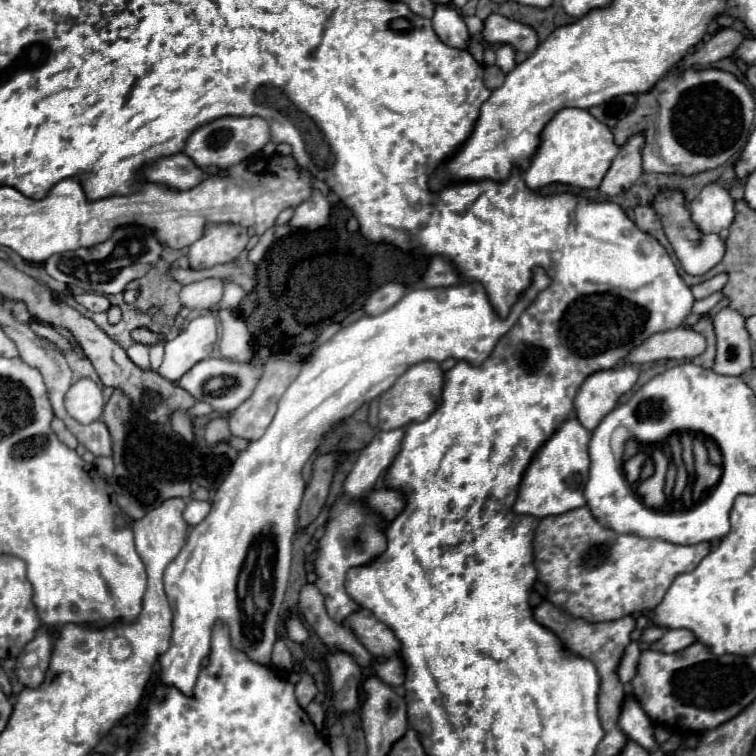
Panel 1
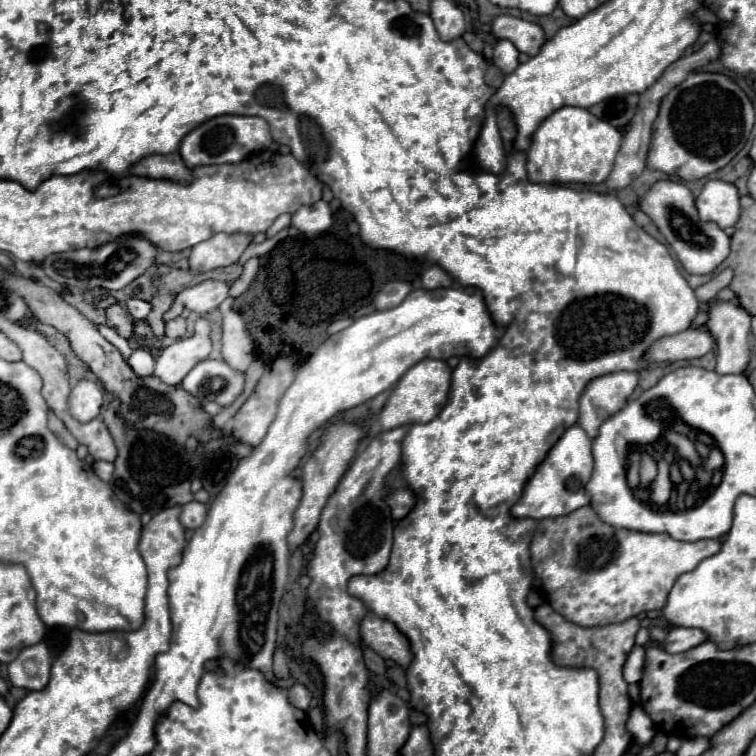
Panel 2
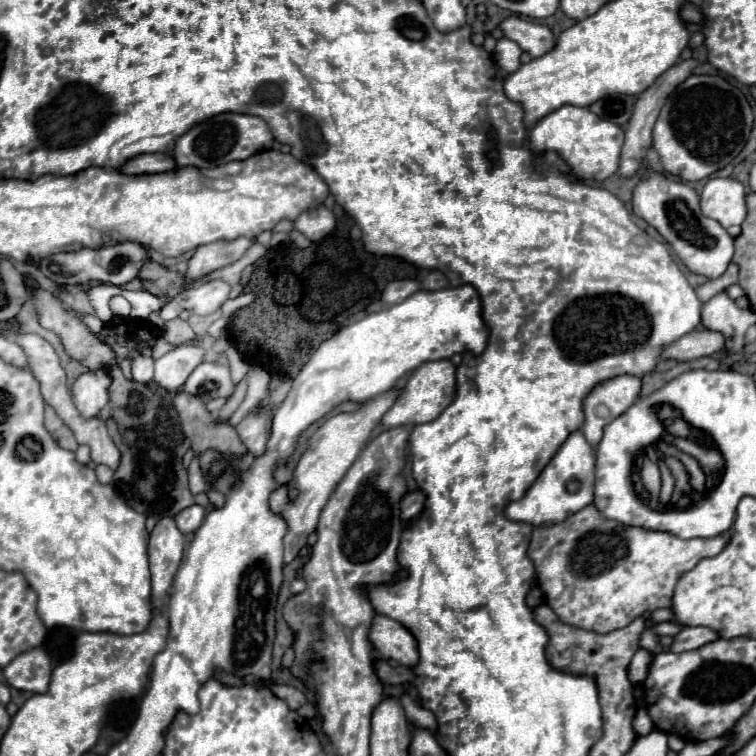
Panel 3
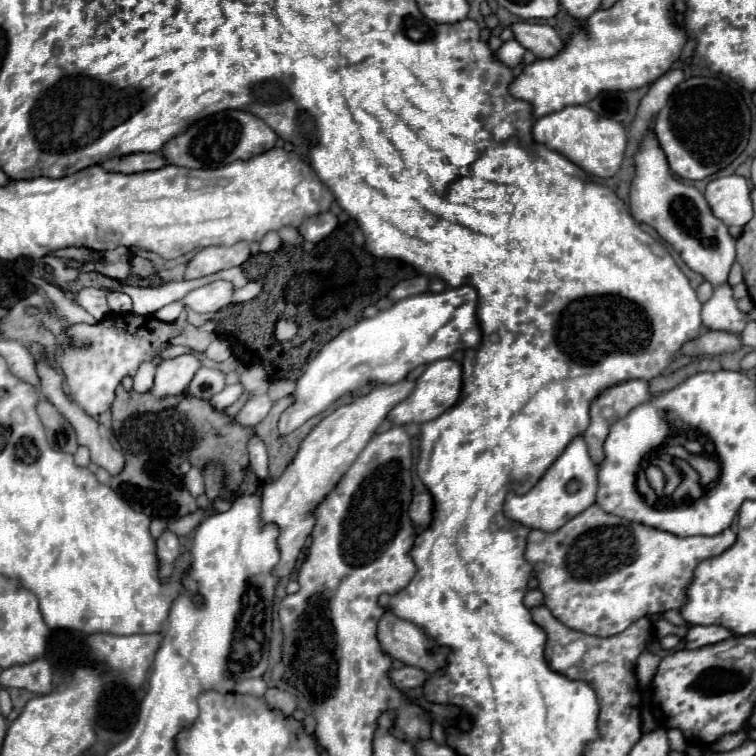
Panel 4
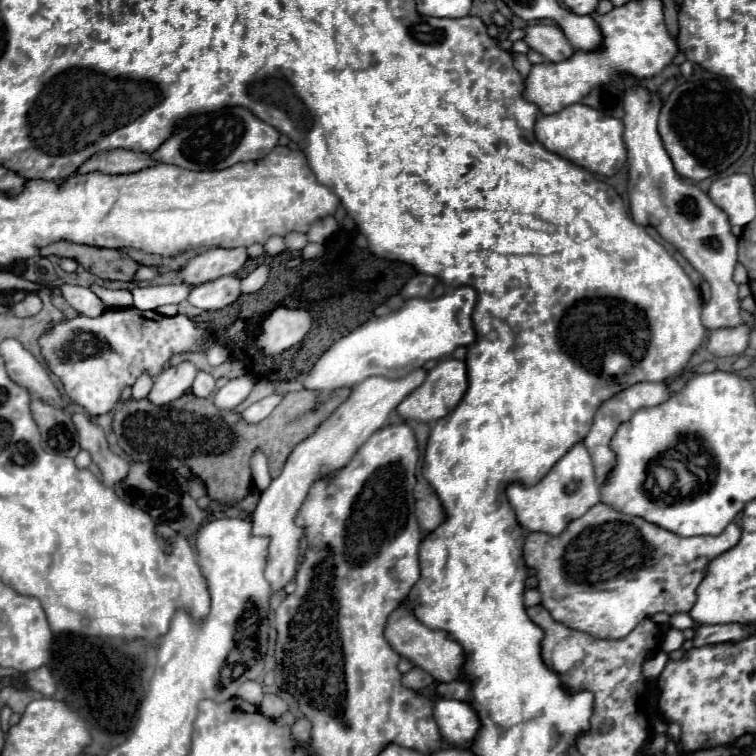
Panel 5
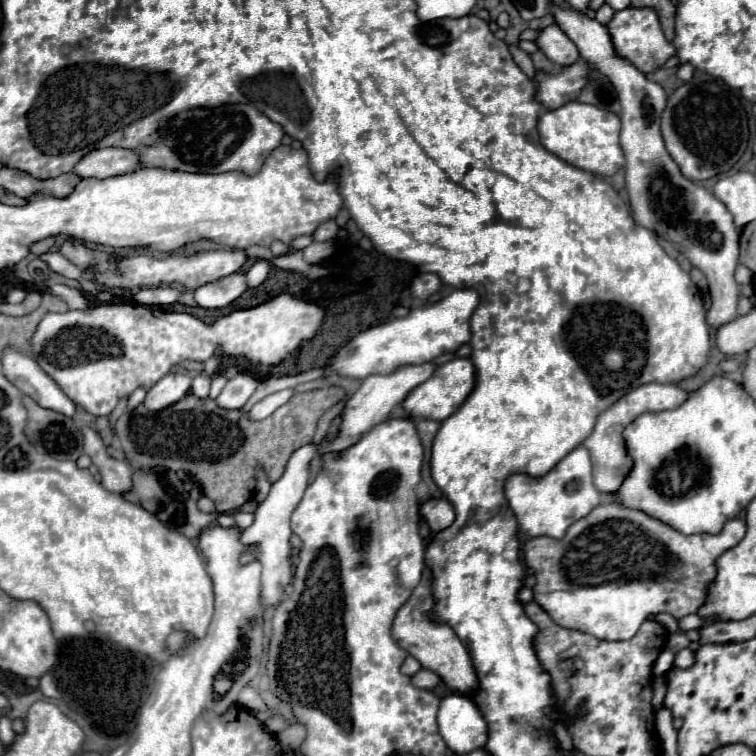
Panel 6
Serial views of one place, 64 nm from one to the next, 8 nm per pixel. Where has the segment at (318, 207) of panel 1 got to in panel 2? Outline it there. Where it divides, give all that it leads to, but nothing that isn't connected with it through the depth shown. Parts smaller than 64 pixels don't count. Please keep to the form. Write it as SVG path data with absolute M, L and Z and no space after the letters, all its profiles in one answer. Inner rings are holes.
M324 200L302 206L292 214L292 226L306 236L318 236L332 226L332 212Z

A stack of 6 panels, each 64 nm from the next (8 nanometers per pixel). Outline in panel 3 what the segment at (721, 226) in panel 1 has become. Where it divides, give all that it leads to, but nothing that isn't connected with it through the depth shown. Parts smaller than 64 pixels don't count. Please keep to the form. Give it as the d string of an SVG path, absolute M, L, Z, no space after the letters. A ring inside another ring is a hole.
M710 178L700 194L702 214L718 220L724 228L738 226L746 218L746 192L738 180Z

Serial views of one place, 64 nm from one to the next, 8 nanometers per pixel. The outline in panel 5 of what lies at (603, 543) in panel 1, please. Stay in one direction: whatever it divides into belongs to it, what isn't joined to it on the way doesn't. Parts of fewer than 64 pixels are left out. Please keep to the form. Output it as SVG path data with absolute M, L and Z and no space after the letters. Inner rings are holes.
M596 504L584 516L572 520L556 538L544 532L528 534L524 544L524 560L528 566L534 566L542 606L554 620L594 638L624 638L640 620L656 612L688 612L696 602L696 588L704 578L708 562L736 546L738 540L740 528L736 524L728 524L718 536L682 538L642 518L620 514L606 504Z

